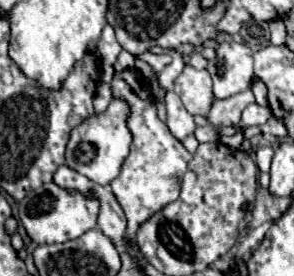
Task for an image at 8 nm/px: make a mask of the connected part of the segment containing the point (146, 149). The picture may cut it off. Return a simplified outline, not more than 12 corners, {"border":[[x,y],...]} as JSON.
{"border":[[115,71],[133,137],[111,189],[139,225],[179,197],[193,155],[157,117],[149,83]]}

